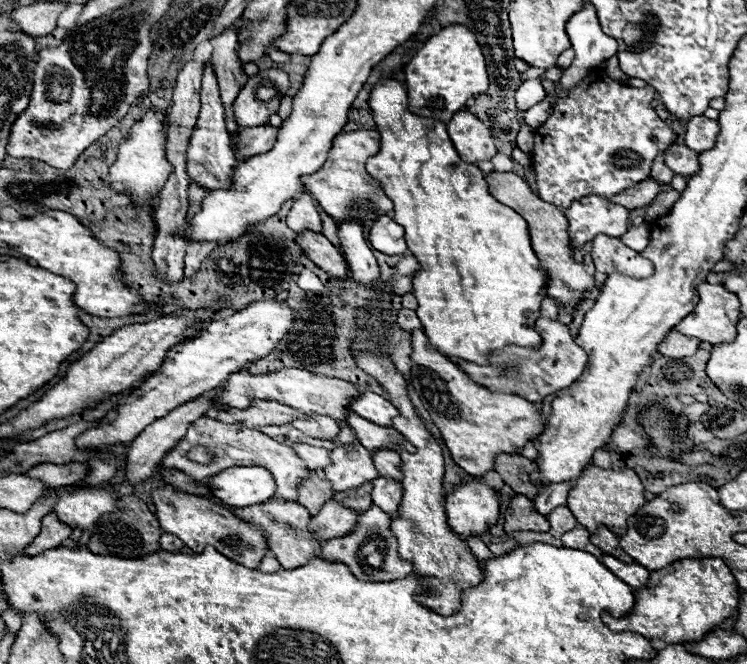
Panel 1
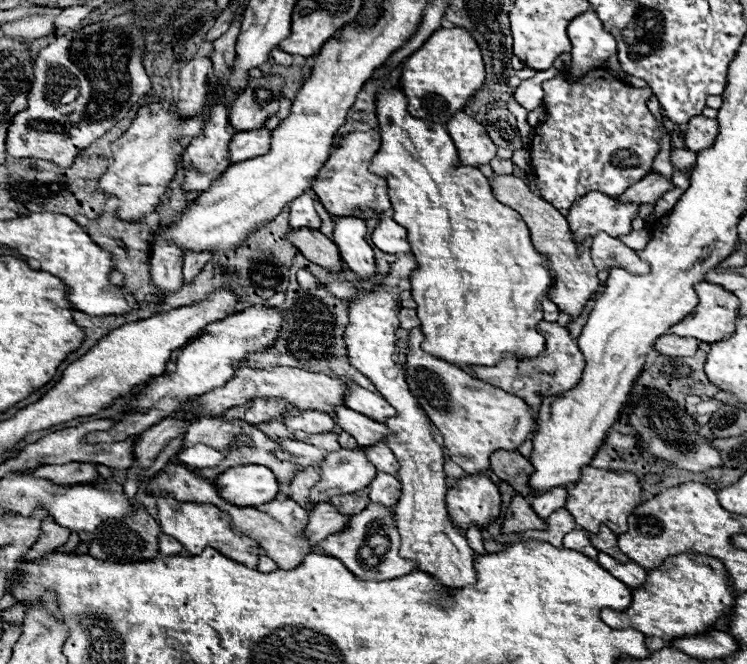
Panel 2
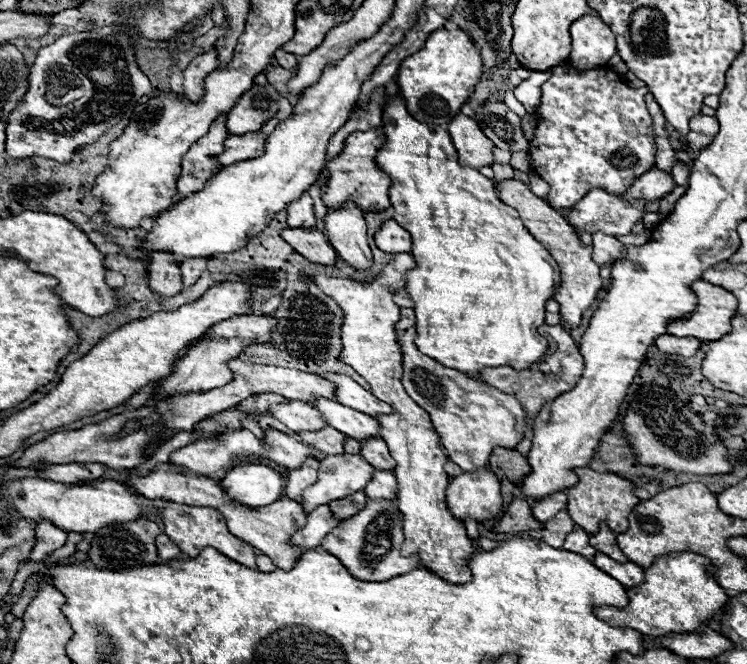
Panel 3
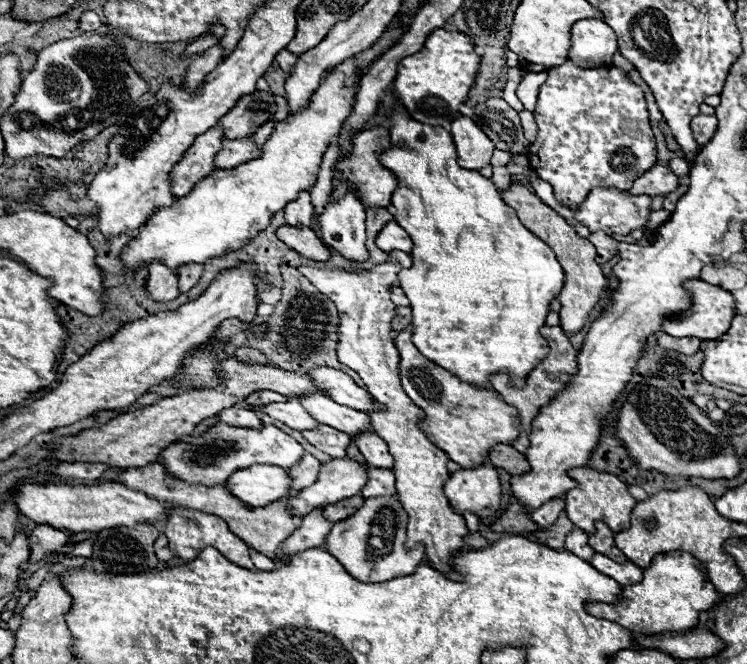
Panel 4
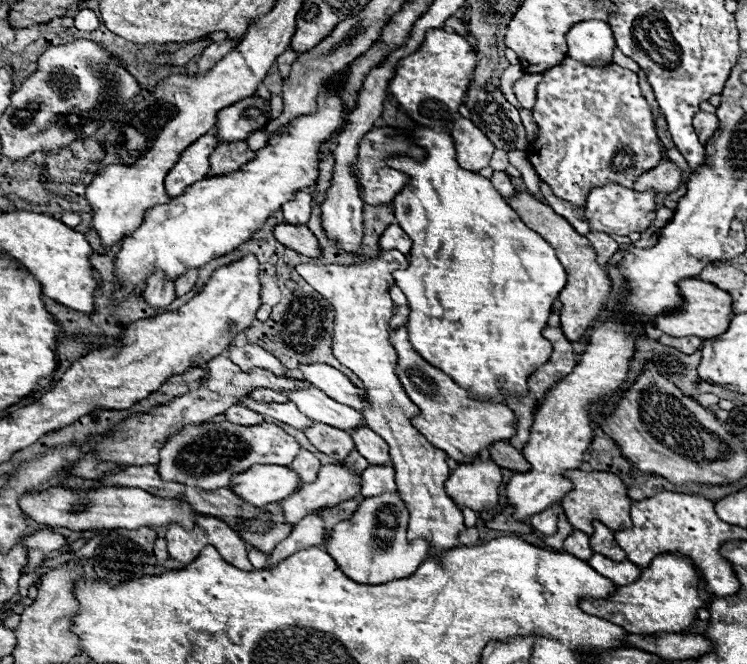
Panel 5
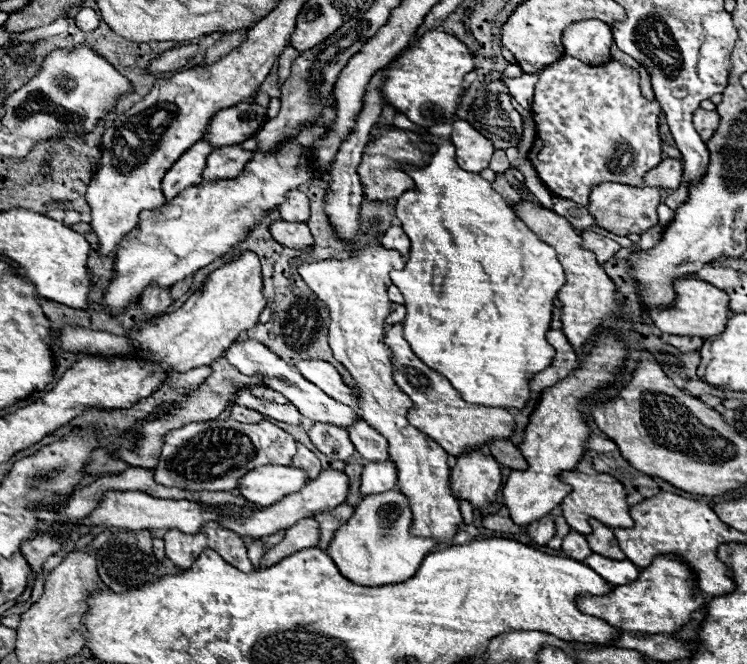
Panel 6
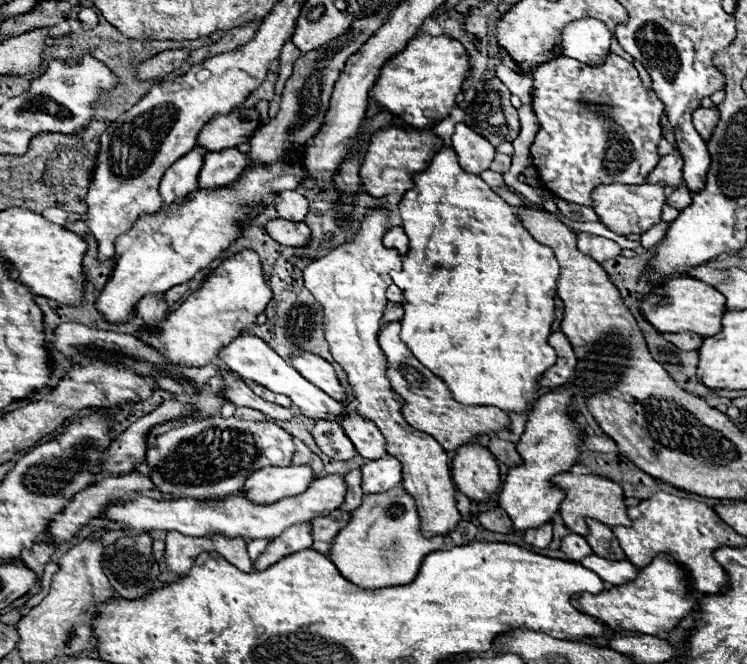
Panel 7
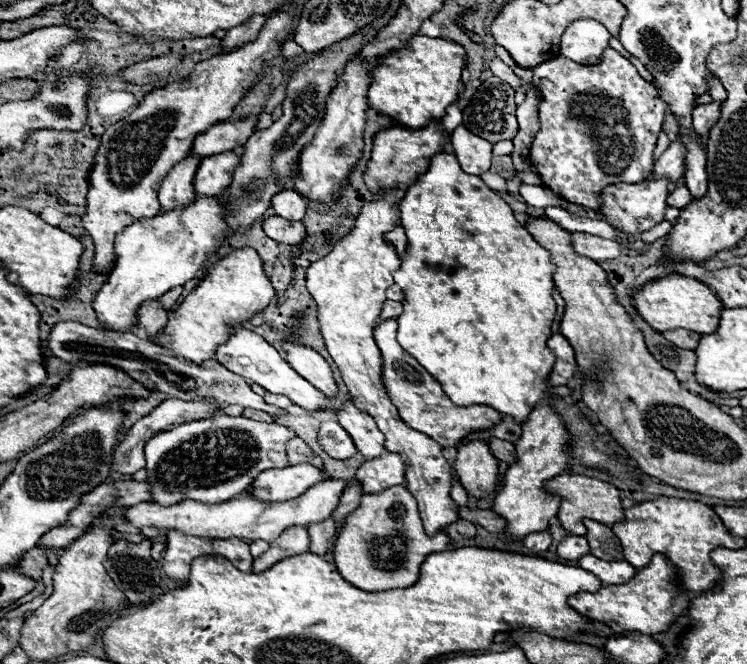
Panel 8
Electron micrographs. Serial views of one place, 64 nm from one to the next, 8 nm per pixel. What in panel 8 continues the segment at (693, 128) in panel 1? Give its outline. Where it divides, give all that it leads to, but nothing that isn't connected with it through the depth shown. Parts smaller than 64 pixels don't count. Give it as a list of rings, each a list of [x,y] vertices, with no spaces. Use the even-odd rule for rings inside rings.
[[[712,100],[710,104],[698,104],[692,112],[692,120],[694,120],[694,130],[702,136],[708,136],[710,128],[718,122],[720,118],[720,108],[722,108],[722,102],[716,102]]]

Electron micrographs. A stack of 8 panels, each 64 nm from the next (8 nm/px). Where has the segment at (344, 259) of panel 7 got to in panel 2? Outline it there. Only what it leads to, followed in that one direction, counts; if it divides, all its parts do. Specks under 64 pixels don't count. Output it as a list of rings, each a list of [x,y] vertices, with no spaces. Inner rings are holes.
[[[402,254],[392,266],[388,276],[382,280],[380,286],[376,286],[370,292],[362,292],[356,290],[350,282],[326,282],[326,290],[330,294],[334,294],[340,300],[348,302],[348,318],[350,324],[346,326],[344,332],[344,340],[346,340],[346,348],[348,348],[348,360],[350,364],[354,364],[354,368],[358,368],[358,372],[362,372],[366,378],[370,378],[370,382],[376,386],[378,394],[384,396],[398,412],[396,418],[388,418],[386,426],[392,430],[392,436],[386,438],[390,450],[394,452],[400,470],[398,470],[398,480],[402,484],[402,494],[400,500],[396,504],[396,524],[398,524],[398,532],[402,536],[402,546],[400,546],[400,556],[402,558],[410,558],[418,562],[418,570],[432,574],[440,584],[448,586],[448,588],[462,588],[468,584],[476,582],[476,570],[474,570],[474,550],[468,546],[468,540],[464,536],[464,530],[456,528],[454,522],[448,516],[446,510],[446,474],[442,470],[444,464],[444,450],[440,444],[436,444],[432,430],[430,430],[430,420],[426,414],[422,414],[422,410],[418,408],[418,402],[414,400],[414,396],[410,394],[406,382],[404,382],[404,370],[398,368],[398,364],[394,362],[396,356],[396,330],[398,330],[398,310],[400,304],[396,302],[396,294],[390,288],[410,288],[410,272],[416,268],[414,256],[410,254]]]

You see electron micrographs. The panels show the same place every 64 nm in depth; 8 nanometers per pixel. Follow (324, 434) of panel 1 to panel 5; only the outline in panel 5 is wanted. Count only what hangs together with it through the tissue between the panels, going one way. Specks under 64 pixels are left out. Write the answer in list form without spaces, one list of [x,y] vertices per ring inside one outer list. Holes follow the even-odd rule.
[[[246,396],[246,398],[242,400],[242,404],[244,404],[246,408],[250,408],[250,410],[262,414],[262,416],[270,416],[270,418],[280,420],[280,422],[284,422],[284,424],[290,424],[292,428],[298,428],[298,430],[304,430],[304,428],[308,428],[308,426],[312,424],[312,420],[306,418],[306,416],[296,408],[294,402],[286,402],[286,404],[256,402],[254,398]]]

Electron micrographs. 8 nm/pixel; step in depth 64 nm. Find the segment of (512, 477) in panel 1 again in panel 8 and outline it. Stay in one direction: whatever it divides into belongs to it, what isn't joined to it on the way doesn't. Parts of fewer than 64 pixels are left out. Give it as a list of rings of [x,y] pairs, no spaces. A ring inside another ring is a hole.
[[[490,438],[488,444],[490,444],[490,448],[492,448],[492,452],[498,460],[508,462],[508,464],[516,462],[516,450],[514,450],[512,442],[506,442],[506,440],[500,440],[500,438]]]

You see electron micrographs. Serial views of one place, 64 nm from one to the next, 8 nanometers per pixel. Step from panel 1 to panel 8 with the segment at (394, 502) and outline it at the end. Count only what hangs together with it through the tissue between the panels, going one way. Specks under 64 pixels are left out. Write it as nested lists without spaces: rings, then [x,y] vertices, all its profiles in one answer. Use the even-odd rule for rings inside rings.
[[[384,452],[378,458],[366,460],[356,470],[354,478],[364,494],[374,494],[390,486],[404,484],[404,470],[406,470],[406,462],[402,460],[400,454]]]

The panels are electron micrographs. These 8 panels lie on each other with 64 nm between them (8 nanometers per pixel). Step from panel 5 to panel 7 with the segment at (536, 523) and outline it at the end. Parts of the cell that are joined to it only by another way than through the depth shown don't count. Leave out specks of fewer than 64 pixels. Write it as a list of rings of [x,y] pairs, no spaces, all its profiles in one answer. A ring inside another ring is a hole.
[[[548,522],[546,526],[542,528],[536,528],[536,530],[528,530],[524,534],[524,542],[534,546],[534,548],[546,548],[550,542],[552,542],[552,524]]]

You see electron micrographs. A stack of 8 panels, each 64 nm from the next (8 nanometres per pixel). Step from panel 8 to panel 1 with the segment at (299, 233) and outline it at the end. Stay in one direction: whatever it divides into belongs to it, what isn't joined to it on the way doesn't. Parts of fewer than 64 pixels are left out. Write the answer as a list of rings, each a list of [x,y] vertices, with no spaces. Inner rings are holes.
[[[302,232],[296,236],[298,246],[302,248],[302,252],[316,264],[320,266],[324,272],[328,272],[332,278],[346,278],[348,274],[348,264],[344,260],[344,256],[340,254],[338,248],[334,248],[334,244],[330,244],[330,240],[326,240],[320,232]]]

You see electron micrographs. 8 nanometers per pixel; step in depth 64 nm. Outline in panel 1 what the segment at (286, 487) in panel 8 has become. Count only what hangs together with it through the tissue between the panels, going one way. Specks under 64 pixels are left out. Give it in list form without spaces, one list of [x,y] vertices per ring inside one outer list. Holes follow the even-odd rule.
[[[262,466],[226,468],[216,476],[212,476],[208,486],[216,498],[236,508],[264,504],[276,492],[272,474]]]

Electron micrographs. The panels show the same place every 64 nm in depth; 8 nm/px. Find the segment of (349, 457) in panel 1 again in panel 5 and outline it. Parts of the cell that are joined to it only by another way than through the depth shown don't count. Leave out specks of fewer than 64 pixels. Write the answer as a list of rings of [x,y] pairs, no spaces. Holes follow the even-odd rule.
[[[322,466],[316,482],[300,486],[300,490],[280,502],[286,524],[298,524],[298,520],[318,512],[320,508],[332,508],[344,500],[356,498],[360,482],[360,476],[350,472],[346,466]]]

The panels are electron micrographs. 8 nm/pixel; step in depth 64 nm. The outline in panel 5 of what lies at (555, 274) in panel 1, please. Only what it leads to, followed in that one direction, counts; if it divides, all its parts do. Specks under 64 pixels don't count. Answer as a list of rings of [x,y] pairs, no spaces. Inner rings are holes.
[[[518,192],[514,198],[508,198],[508,204],[518,212],[518,216],[522,218],[522,222],[530,230],[538,232],[556,250],[558,260],[562,262],[562,266],[564,266],[564,270],[568,274],[568,282],[566,282],[566,286],[562,288],[562,292],[558,296],[558,300],[562,302],[560,322],[562,322],[562,330],[564,330],[566,338],[570,342],[578,342],[586,334],[586,330],[590,328],[590,324],[600,316],[600,312],[604,310],[604,306],[608,302],[608,294],[610,294],[612,282],[606,276],[606,270],[596,262],[596,252],[592,250],[590,242],[584,236],[580,236],[550,206],[542,204],[540,200],[536,200],[528,192]]]

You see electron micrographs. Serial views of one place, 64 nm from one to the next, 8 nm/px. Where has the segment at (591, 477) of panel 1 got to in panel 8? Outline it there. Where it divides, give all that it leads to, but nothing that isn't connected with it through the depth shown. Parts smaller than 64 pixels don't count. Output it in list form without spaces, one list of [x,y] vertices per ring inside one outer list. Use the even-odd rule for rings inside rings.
[[[560,474],[552,480],[546,482],[546,492],[558,494],[560,496],[560,510],[558,510],[558,520],[564,530],[572,534],[586,534],[586,526],[582,524],[584,518],[602,522],[602,524],[616,524],[618,520],[624,520],[624,508],[620,500],[620,490],[608,482],[596,480],[596,478],[586,478],[586,476],[574,476],[574,474]]]

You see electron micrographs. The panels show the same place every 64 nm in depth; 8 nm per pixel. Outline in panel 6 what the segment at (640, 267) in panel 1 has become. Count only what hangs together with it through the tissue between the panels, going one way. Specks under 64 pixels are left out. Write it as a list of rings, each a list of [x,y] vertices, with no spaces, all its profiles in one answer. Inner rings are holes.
[[[582,232],[580,236],[582,236],[582,246],[588,248],[590,252],[594,252],[600,264],[610,260],[620,250],[620,244],[616,244],[614,240],[606,238],[606,236],[600,236],[596,232]]]

